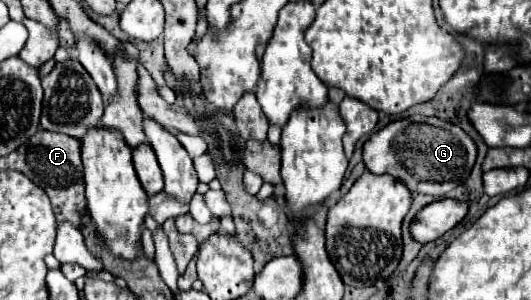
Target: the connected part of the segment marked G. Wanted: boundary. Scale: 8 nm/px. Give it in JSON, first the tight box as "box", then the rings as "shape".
{"box":[363,116,475,196],"shape":[[[407,116],[375,132],[363,144],[363,162],[369,172],[391,174],[401,180],[411,194],[445,196],[469,178],[475,164],[475,142],[455,124],[427,116]]]}

